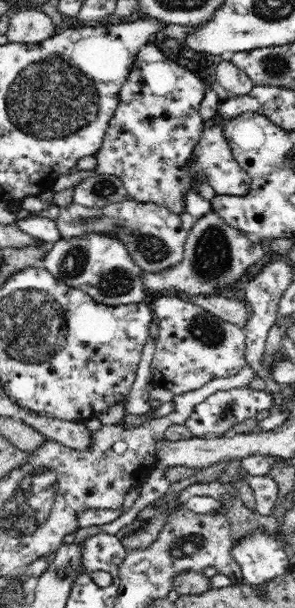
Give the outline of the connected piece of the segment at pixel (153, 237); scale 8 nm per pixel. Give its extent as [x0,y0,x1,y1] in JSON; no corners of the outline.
[54,199,189,272]

